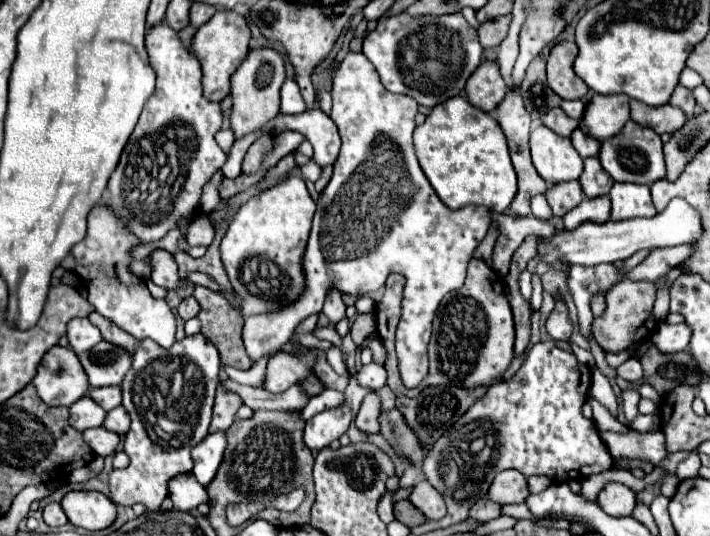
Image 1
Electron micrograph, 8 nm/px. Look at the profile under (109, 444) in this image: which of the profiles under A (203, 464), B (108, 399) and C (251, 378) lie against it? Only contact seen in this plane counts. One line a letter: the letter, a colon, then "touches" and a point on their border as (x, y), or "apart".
A: apart
B: apart
C: apart

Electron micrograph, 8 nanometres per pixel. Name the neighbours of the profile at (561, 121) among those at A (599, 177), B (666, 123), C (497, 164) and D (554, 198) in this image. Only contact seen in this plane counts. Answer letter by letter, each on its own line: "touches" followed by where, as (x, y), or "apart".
A: apart
B: apart
C: apart
D: apart

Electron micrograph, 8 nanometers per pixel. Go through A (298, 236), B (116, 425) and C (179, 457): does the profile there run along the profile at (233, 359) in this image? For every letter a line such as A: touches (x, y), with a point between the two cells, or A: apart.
A: touches (239, 312)
B: apart
C: touches (214, 346)

